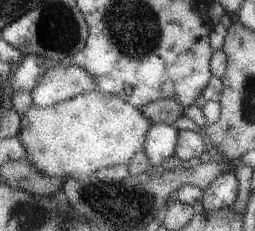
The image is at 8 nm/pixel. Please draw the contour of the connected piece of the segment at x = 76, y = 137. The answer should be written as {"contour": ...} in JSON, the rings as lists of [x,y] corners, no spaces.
{"contour":[[[94,89],[46,109],[34,105],[21,119],[17,137],[26,147],[26,158],[38,171],[51,177],[88,180],[94,178],[100,169],[130,163],[137,153],[144,151],[151,125],[173,125],[183,115],[184,108],[176,99],[167,98],[138,108],[120,95]]]}

